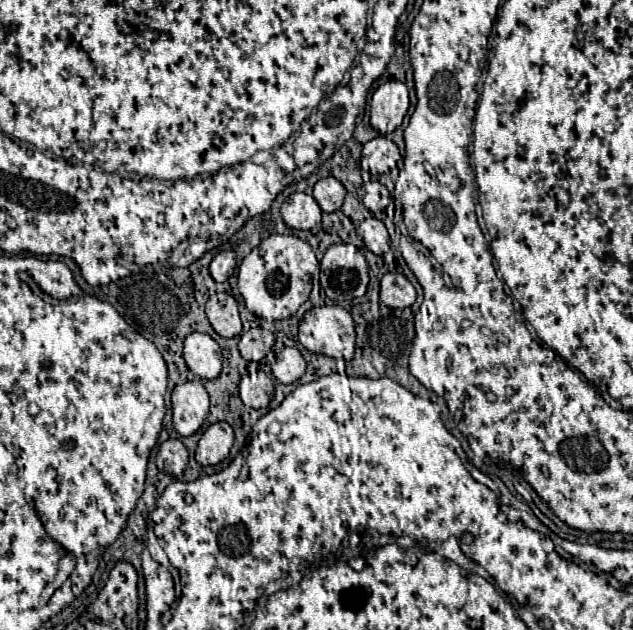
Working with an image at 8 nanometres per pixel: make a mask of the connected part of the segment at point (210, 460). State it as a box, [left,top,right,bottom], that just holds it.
[196,421,234,467]

